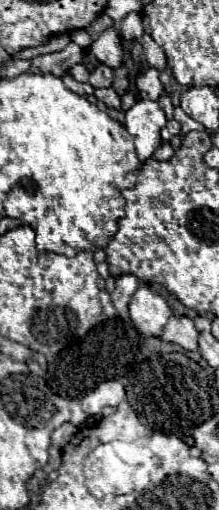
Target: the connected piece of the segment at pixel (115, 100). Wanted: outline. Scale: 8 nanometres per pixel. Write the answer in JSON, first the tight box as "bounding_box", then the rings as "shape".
{"bounding_box":[95,88,121,108],"shape":[[[107,88],[107,90],[95,90],[95,96],[101,100],[101,102],[105,102],[105,106],[109,106],[109,108],[121,108],[121,100],[119,100],[119,96],[115,94],[115,90],[113,88]]]}

